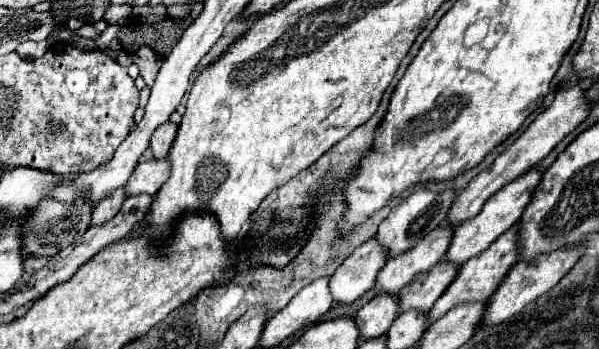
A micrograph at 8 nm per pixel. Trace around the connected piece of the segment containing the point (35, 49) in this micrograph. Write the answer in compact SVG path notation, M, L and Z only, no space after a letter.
M24 41L16 47L16 53L22 59L36 59L36 57L42 57L48 51L48 47L50 47L48 41Z

